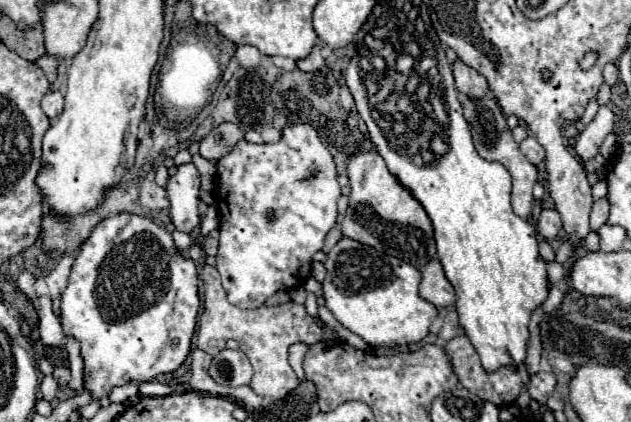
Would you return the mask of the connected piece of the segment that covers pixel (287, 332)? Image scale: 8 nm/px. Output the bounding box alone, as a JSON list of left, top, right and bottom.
[196,265,322,401]

